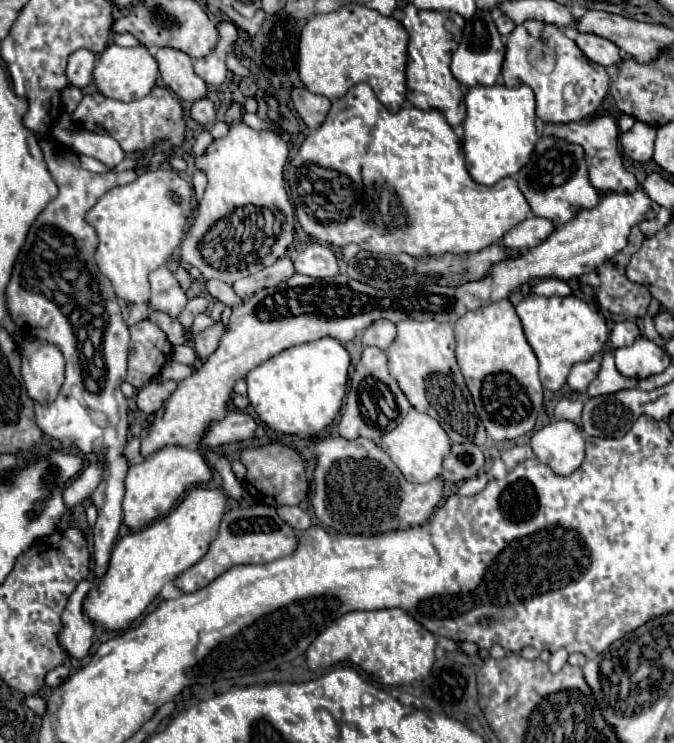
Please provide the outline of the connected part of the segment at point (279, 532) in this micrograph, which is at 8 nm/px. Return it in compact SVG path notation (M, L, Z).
M264 504L236 506L224 514L218 536L210 544L208 554L200 562L196 562L192 568L182 572L176 578L176 586L182 592L196 592L196 590L208 586L216 576L220 576L222 572L226 572L228 568L232 568L236 564L266 564L266 562L292 554L294 548L296 548L296 534L276 514L276 508L264 506Z

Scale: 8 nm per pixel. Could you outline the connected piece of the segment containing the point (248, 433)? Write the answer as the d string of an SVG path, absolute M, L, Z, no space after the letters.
M240 410L228 412L220 422L210 424L206 428L206 436L202 436L202 446L204 448L218 448L222 444L230 442L242 442L254 436L256 430L256 420Z

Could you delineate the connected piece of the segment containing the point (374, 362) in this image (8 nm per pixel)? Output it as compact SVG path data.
M364 348L362 352L362 360L354 366L352 378L350 378L350 388L346 392L346 402L342 406L342 416L340 416L340 424L338 424L338 432L342 438L370 438L374 442L378 442L378 438L384 432L390 432L392 428L396 428L402 418L408 414L410 410L410 402L404 396L404 392L398 388L398 382L390 376L388 372L388 360L386 354L380 348Z

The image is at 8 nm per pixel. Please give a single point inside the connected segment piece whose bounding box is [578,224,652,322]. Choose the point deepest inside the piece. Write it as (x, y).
(608, 287)

